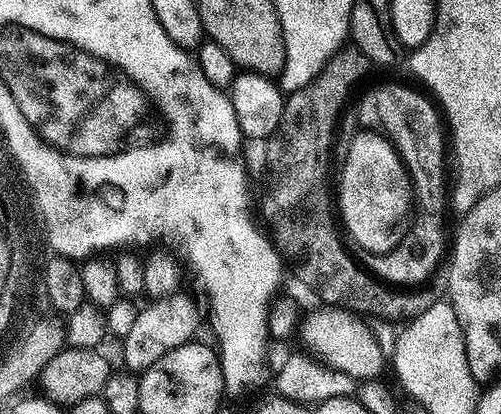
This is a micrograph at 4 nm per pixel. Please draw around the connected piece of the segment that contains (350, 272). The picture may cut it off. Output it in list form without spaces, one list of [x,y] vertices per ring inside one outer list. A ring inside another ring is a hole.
[[[344,45],[328,59],[327,64],[323,66],[323,72],[313,77],[313,81],[309,81],[305,89],[297,89],[286,96],[281,121],[277,125],[275,134],[265,143],[267,192],[263,195],[263,215],[267,218],[266,226],[274,242],[289,260],[290,266],[291,263],[295,266],[296,273],[324,299],[324,304],[346,309],[352,313],[376,311],[377,314],[388,315],[391,319],[410,321],[425,313],[429,305],[440,302],[448,294],[449,273],[446,269],[436,271],[431,276],[429,285],[420,286],[418,289],[396,289],[384,283],[382,279],[372,275],[360,260],[358,263],[347,252],[348,244],[333,214],[333,195],[332,192],[331,195],[327,192],[327,166],[331,163],[331,142],[335,139],[335,126],[339,123],[339,114],[347,103],[347,94],[350,93],[351,86],[366,73],[367,67],[369,68],[369,60],[365,57],[365,53],[361,53],[353,45]]]

